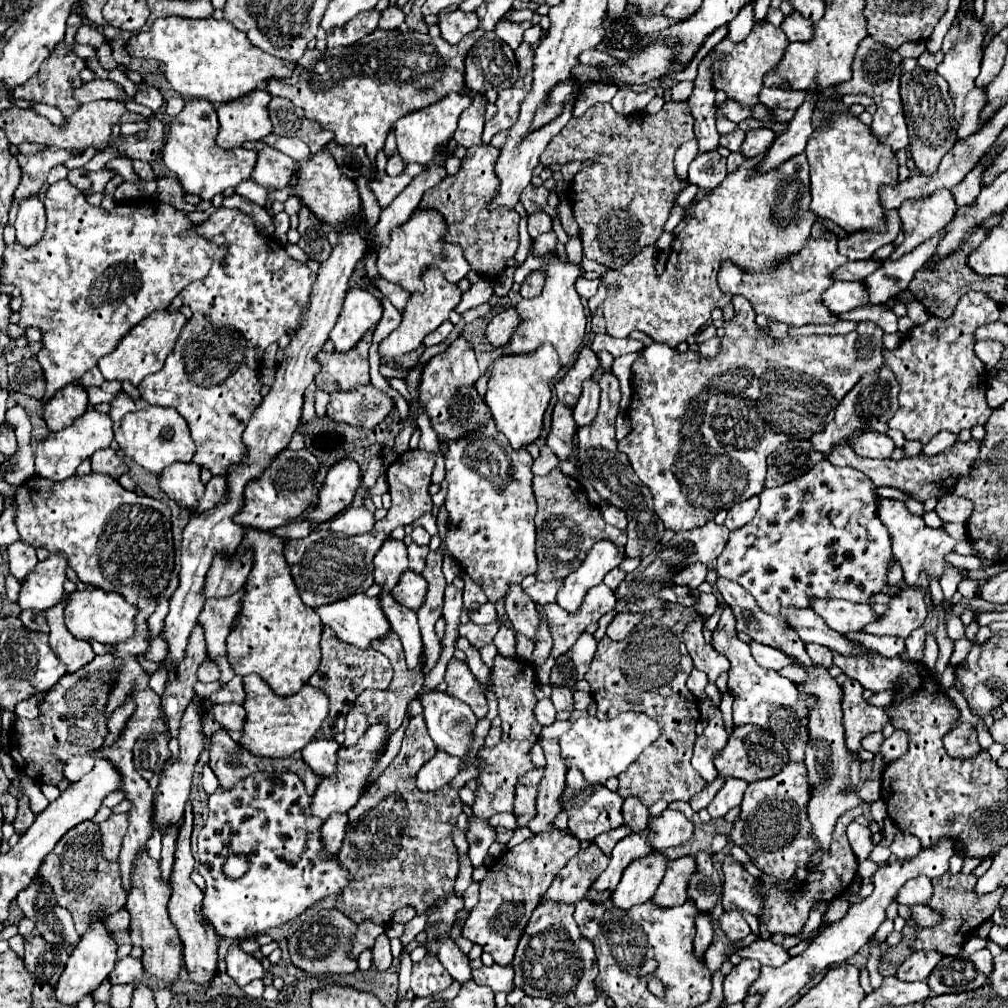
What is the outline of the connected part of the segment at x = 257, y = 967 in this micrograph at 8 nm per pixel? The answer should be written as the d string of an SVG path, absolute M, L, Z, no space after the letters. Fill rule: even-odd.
M237 943L231 945L225 965L227 965L227 975L233 977L233 981L239 987L245 987L253 979L263 979L263 975L265 975L263 965L253 955L245 953Z

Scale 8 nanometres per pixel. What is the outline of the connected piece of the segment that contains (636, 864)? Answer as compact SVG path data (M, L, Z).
M651 853L633 861L621 875L619 885L611 893L611 901L617 909L627 911L635 905L651 899L657 883L661 883L661 875L665 873L667 859L659 853Z

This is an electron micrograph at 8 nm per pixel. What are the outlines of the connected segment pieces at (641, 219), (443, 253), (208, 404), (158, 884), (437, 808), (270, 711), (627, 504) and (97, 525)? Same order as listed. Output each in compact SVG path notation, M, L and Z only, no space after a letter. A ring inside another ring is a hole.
M667 101L663 109L655 115L637 113L637 115L617 115L609 103L595 103L581 117L571 117L569 123L557 133L547 145L540 162L544 166L564 165L573 161L591 161L591 167L579 171L571 189L567 191L567 199L573 209L573 217L579 225L579 237L583 243L583 255L591 261L597 261L609 269L623 267L637 251L655 243L663 225L673 209L677 195L681 193L681 181L675 175L673 155L685 141L691 141L693 135L693 115L687 101Z
M417 207L417 211L413 211L409 221L405 221L403 225L391 231L391 241L379 247L379 253L377 253L379 275L387 281L399 283L403 289L413 293L413 291L421 291L423 287L421 273L425 271L425 267L437 265L449 283L459 283L473 269L461 255L461 247L445 243L443 237L445 237L445 221L441 219L441 213Z
M217 209L209 221L195 225L193 233L207 237L209 241L223 245L227 243L227 255L219 263L213 263L205 279L193 281L181 291L183 303L191 307L193 315L183 327L175 349L167 357L161 371L145 377L139 383L139 393L153 405L173 407L189 423L191 437L197 445L193 463L207 467L213 475L225 475L231 467L243 459L243 431L251 419L255 407L261 403L259 393L259 367L265 349L275 343L281 335L297 329L299 317L305 311L311 295L311 283L317 277L305 263L299 263L277 245L275 239L257 233L255 223L249 215L239 209Z
M143 847L137 853L137 859L133 863L133 873L131 873L131 891L127 895L127 905L125 909L131 915L131 941L143 949L143 967L149 975L155 975L161 983L171 985L179 977L181 961L183 961L183 951L181 951L181 941L177 935L177 929L173 927L169 915L167 915L167 901L171 895L169 883L161 879L161 869L155 859L149 857L147 847Z
M417 715L405 729L399 755L347 813L349 823L343 845L337 853L337 863L341 863L353 879L345 891L339 893L335 909L347 915L353 923L369 919L377 925L385 925L399 907L409 905L417 915L433 909L427 913L427 925L437 927L437 959L455 981L467 983L471 979L469 959L449 937L455 915L463 909L463 899L459 899L453 889L457 877L457 849L451 837L451 829L461 813L461 799L457 795L459 791L451 787L429 793L417 791L415 775L423 763L431 759L431 749L437 747L429 739L423 715ZM431 841L443 843L439 845Z
M247 675L243 677L245 683L245 723L243 723L243 737L239 741L241 747L245 747L251 755L257 757L291 757L293 753L301 751L321 729L323 719L329 713L329 701L321 691L315 687L303 685L301 691L293 697L279 697L275 695L269 685L259 675Z
M603 371L599 377L599 387L601 387L601 403L597 409L597 417L593 419L591 425L579 427L577 431L577 447L579 447L579 461L581 461L581 473L591 481L595 491L605 499L607 503L619 507L627 515L627 535L629 541L625 545L627 557L643 557L647 551L651 553L653 547L659 545L665 527L661 527L661 519L657 519L653 511L653 499L651 491L645 487L645 483L635 475L631 469L629 459L625 453L619 453L617 449L617 439L615 439L615 419L619 415L619 401L621 401L621 387L619 379L611 371Z
M89 473L85 477L69 477L65 481L51 481L45 477L31 477L15 491L15 525L21 541L43 547L49 553L63 553L67 563L75 569L81 583L101 587L105 591L115 591L137 603L139 595L149 591L149 595L161 595L169 583L173 571L173 537L171 537L171 509L169 505L141 497L123 489L113 477L101 473Z

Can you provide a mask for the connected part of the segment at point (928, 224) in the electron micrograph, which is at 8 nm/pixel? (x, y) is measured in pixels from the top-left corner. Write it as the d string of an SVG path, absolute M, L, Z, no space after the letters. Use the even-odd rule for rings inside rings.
M947 189L935 191L933 195L923 199L905 201L899 207L905 241L891 253L891 259L899 259L919 243L933 237L955 217L955 211L957 211L955 199Z

